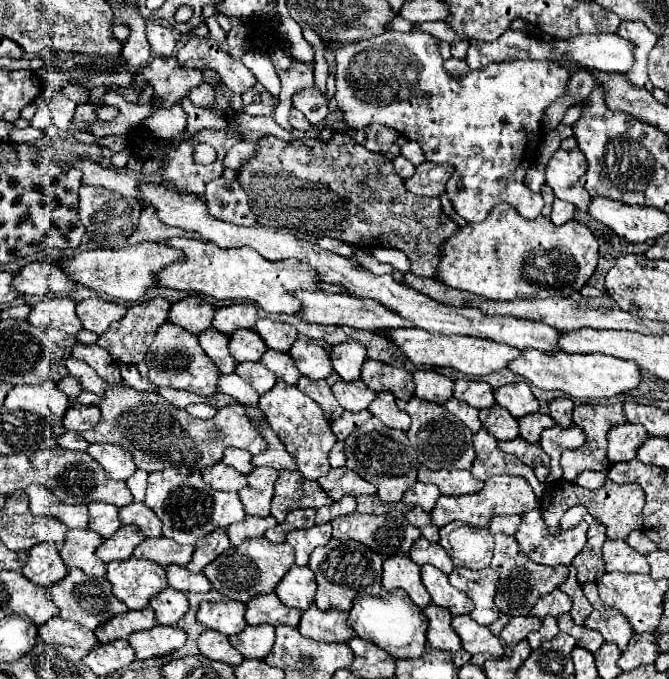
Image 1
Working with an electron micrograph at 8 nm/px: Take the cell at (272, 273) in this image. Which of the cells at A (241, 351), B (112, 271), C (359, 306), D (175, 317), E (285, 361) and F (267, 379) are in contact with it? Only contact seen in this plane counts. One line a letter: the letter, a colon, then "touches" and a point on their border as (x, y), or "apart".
A: apart
B: touches (173, 262)
C: touches (298, 299)
D: touches (198, 294)
E: apart
F: apart

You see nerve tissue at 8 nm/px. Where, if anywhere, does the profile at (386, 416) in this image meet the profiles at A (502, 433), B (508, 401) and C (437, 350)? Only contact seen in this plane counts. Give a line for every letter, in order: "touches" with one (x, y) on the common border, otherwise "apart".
A: apart
B: apart
C: apart

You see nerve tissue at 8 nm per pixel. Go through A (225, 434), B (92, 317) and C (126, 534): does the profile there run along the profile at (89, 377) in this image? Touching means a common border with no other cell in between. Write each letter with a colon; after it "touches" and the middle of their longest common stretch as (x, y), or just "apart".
A: touches (97, 375)
B: apart
C: apart

